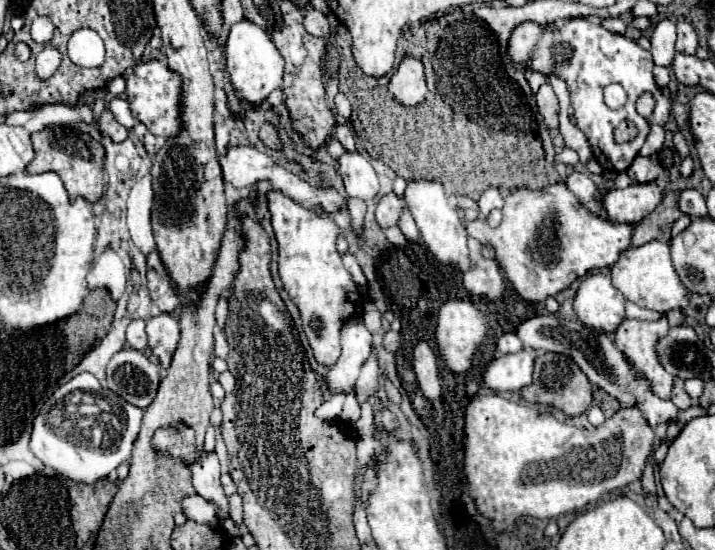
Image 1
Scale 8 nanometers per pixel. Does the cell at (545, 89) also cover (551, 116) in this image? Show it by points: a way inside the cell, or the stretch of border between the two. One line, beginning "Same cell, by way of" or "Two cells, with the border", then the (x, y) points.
Same cell, by way of (549, 103)

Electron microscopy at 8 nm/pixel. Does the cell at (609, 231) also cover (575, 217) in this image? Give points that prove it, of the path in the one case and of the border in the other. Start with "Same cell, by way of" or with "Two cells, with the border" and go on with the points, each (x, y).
Same cell, by way of (592, 223)

